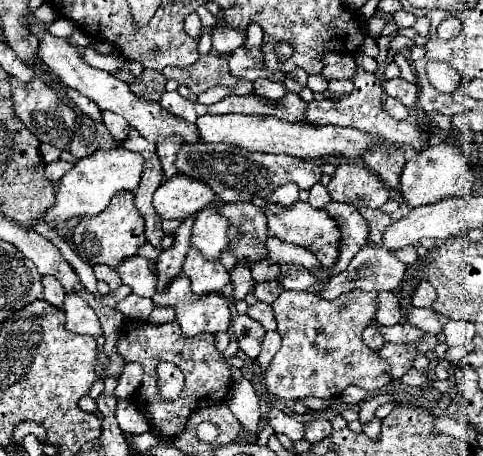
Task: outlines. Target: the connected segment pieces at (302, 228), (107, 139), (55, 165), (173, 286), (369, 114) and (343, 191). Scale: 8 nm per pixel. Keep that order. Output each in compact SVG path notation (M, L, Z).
M300 200L288 208L270 206L266 210L266 218L268 218L268 234L282 242L298 244L298 246L310 250L318 258L318 264L322 268L320 274L314 274L318 284L328 282L330 272L332 272L334 264L338 262L338 254L340 254L340 230L338 230L338 224L334 222L334 218L330 218L330 214L326 210L316 210L308 202L300 202Z
M80 116L80 128L74 132L70 152L76 158L84 158L94 154L96 150L112 150L116 148L116 140L106 130L104 122L94 122L90 116Z
M64 160L50 162L50 164L46 164L46 178L50 178L52 182L58 182L70 168L72 168L72 164L64 162Z
M184 274L176 276L170 284L168 284L168 290L164 294L154 294L152 296L154 304L164 304L164 306L174 306L176 310L176 320L180 322L182 326L182 334L184 336L196 336L200 332L210 332L210 334L216 334L216 332L226 332L230 328L230 322L232 322L232 314L230 314L230 306L228 306L228 300L222 296L222 294L194 294L192 288L190 288L190 282Z
M358 66L353 83L356 92L353 91L336 102L329 99L307 102L308 112L306 112L306 118L308 118L308 122L350 126L350 128L374 134L374 136L378 136L382 140L388 140L388 142L396 142L396 144L402 144L402 146L414 146L416 150L424 150L424 148L430 146L428 138L424 138L422 132L418 132L418 128L412 122L396 122L384 112L382 100L380 100L382 84L380 84L380 80L374 74L366 72L362 67Z
M360 164L338 166L328 184L328 194L332 200L356 208L380 208L390 200L386 184Z

